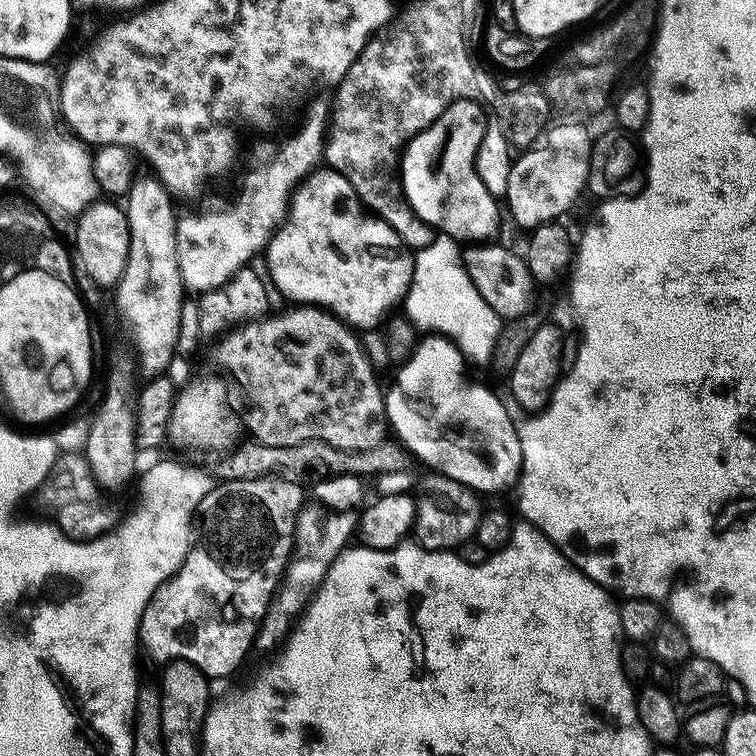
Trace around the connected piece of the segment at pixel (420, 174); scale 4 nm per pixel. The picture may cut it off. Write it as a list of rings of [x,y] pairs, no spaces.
[[[456,101],[453,102],[449,108],[437,118],[434,123],[431,124],[426,130],[422,130],[415,136],[411,142],[404,147],[403,153],[400,157],[400,163],[398,165],[398,179],[402,185],[402,200],[412,210],[412,214],[419,218],[423,224],[427,224],[429,228],[435,230],[437,233],[451,236],[453,240],[457,242],[488,242],[493,239],[492,236],[500,228],[500,212],[502,216],[502,208],[498,205],[497,197],[490,194],[490,190],[486,190],[486,186],[482,182],[482,178],[478,178],[478,170],[476,169],[476,152],[480,149],[480,143],[482,138],[486,134],[490,123],[490,117],[484,113],[486,110],[485,105],[478,101]]]

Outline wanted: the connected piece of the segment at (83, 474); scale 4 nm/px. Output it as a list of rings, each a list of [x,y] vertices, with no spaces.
[[[61,451],[56,458],[56,467],[52,469],[52,500],[56,503],[55,521],[70,536],[91,538],[102,536],[117,527],[120,512],[112,504],[104,501],[105,489],[96,480],[88,460],[79,452]]]

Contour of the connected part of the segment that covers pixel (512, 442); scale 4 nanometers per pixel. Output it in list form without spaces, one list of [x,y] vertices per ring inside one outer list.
[[[439,334],[425,335],[397,368],[400,369],[396,372],[396,381],[386,388],[384,409],[391,435],[404,443],[410,455],[417,456],[426,467],[441,472],[445,481],[465,484],[477,494],[511,489],[519,481],[522,442],[517,421],[512,421],[507,406],[486,385],[468,377],[469,361],[454,341]]]

